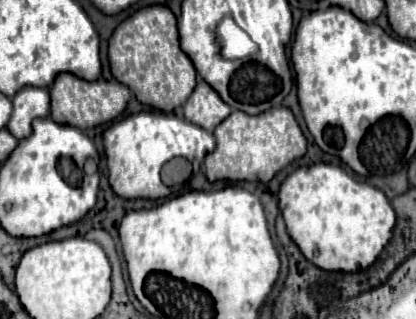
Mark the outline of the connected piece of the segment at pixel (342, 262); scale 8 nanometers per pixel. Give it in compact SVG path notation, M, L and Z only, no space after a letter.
M316 163L296 169L284 179L278 197L280 197L280 211L286 221L290 237L294 239L302 255L324 271L342 271L342 273L364 271L376 263L378 255L392 239L396 213L388 197L380 189L368 185L368 182L350 177L350 173L338 165Z

